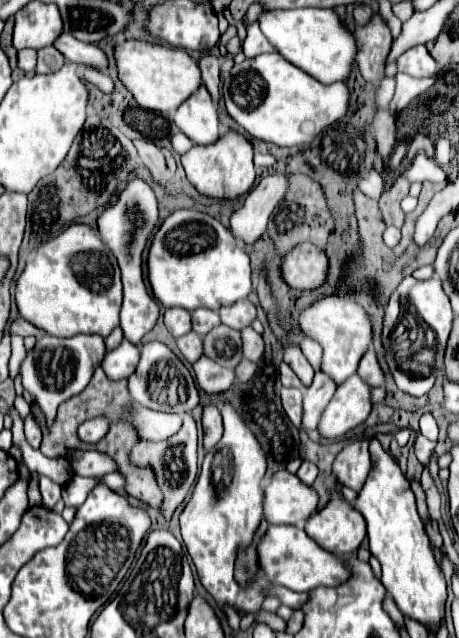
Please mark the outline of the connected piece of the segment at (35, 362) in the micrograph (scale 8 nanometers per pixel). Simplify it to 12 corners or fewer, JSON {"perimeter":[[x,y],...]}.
{"perimeter":[[45,335],[21,363],[47,427],[87,387],[101,335]]}

